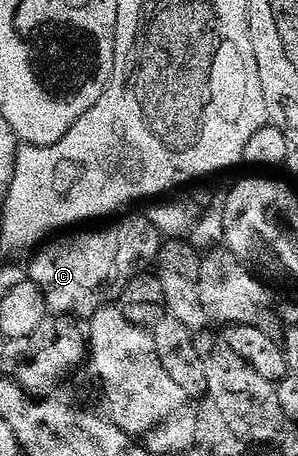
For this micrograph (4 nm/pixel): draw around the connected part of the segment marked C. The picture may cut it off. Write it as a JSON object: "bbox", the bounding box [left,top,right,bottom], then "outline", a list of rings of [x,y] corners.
{"bbox":[28,213,164,320],"outline":[[[134,213],[107,222],[102,225],[107,227],[99,231],[74,229],[69,233],[55,234],[29,256],[28,278],[38,286],[40,293],[44,293],[47,312],[89,320],[101,307],[111,306],[117,301],[120,293],[124,293],[124,285],[157,260],[164,238],[162,232],[150,220],[149,214],[130,214]]]}

